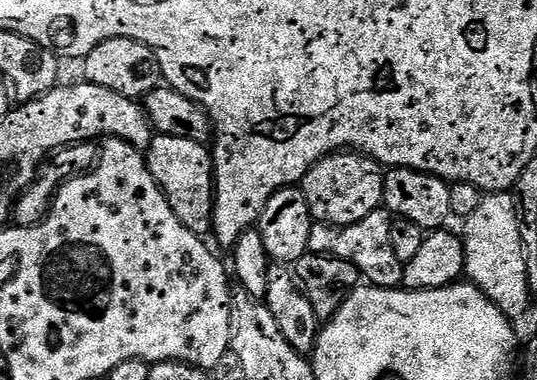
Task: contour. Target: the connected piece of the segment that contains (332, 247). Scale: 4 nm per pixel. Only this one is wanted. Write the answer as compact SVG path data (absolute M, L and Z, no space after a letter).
M386 209L369 213L365 221L357 221L353 225L344 227L335 227L331 223L312 222L307 249L313 255L332 255L335 259L349 261L372 287L395 289L403 282L404 264L397 261L397 253L393 249L394 224L395 219Z

